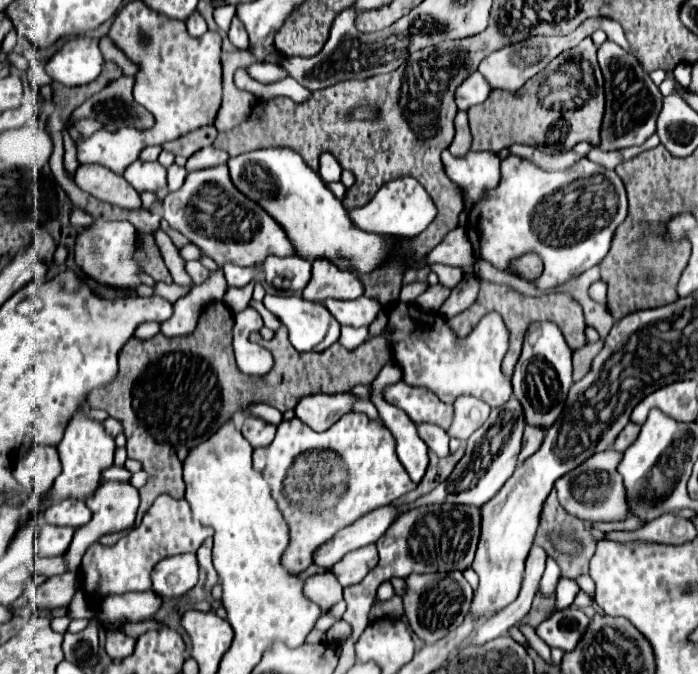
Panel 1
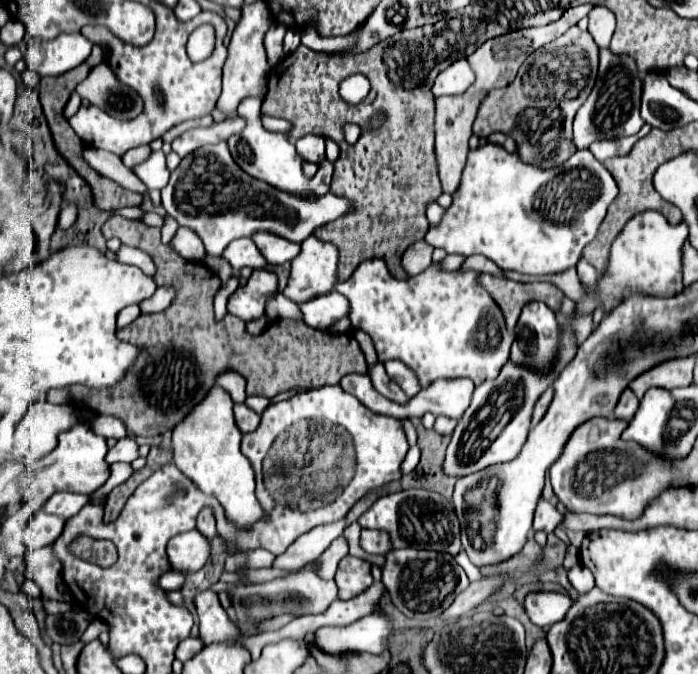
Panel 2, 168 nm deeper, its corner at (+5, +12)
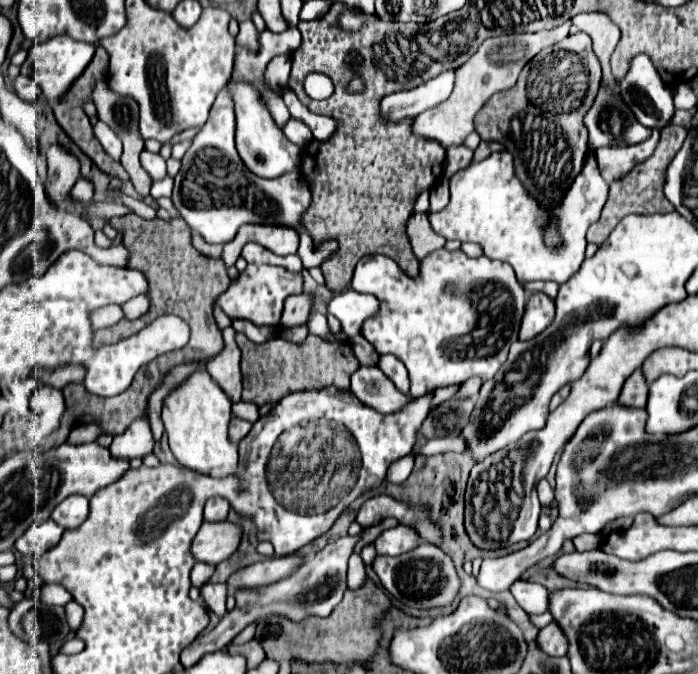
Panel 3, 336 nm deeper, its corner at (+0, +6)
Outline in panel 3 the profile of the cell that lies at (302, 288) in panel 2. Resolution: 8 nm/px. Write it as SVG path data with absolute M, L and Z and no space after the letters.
M306 292L286 298L284 312L282 312L282 326L292 328L292 326L306 324L308 312L312 310L312 302L314 302L314 294L306 294Z

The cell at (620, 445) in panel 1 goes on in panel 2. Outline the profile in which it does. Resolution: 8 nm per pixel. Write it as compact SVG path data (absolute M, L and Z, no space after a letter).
M625 388L625 392L621 394L617 406L615 406L615 418L621 418L621 420L631 420L637 412L637 406L639 406L639 398L631 392L631 388Z

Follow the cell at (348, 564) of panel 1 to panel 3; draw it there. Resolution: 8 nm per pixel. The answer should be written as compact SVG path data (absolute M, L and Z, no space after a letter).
M408 526L388 528L374 540L376 554L380 556L400 556L414 550L418 544L420 544L418 534L412 528L408 530Z

